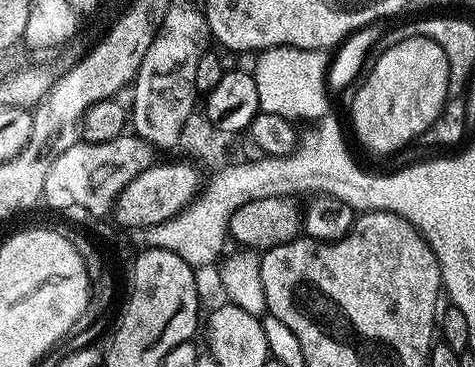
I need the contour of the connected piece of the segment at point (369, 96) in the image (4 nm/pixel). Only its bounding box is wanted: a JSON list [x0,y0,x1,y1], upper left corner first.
[352,36,448,155]

